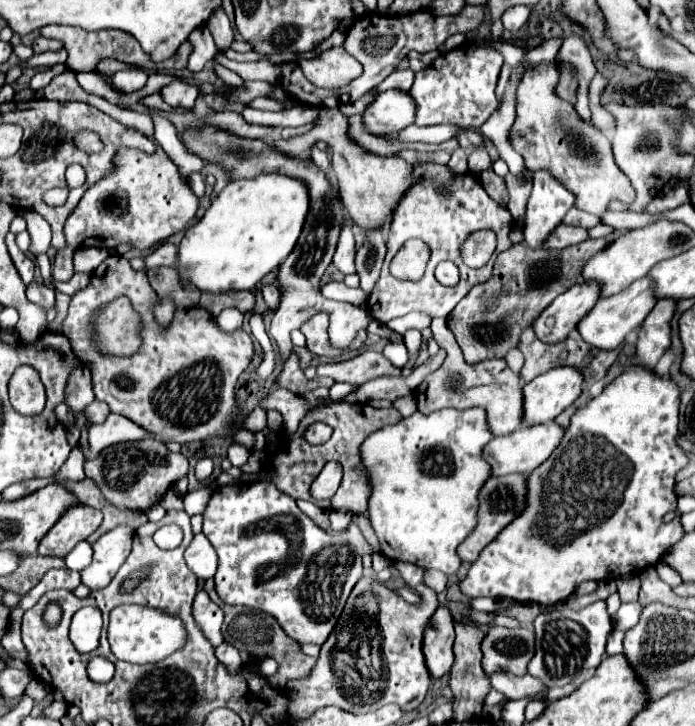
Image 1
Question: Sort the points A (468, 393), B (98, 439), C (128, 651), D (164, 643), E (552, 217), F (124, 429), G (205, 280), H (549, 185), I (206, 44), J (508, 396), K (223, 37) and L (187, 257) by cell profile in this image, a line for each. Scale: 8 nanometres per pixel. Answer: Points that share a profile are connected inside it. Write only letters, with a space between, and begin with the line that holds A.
A J
B F
C D
E H
G L
I
K

